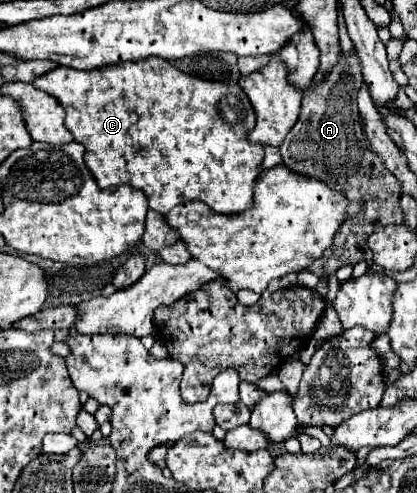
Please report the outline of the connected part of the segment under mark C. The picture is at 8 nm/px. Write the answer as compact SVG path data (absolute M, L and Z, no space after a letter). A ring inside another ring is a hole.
M144 58L138 62L120 62L120 64L110 66L110 70L74 70L74 68L58 66L50 72L38 76L32 84L34 84L34 88L48 92L50 96L54 96L62 104L62 108L66 112L66 128L72 132L76 142L84 144L84 148L86 148L84 162L86 162L88 170L92 172L96 184L102 190L106 190L110 186L120 186L120 184L130 184L134 188L140 188L148 198L148 206L160 214L166 214L174 206L178 206L182 202L192 202L192 200L204 202L206 206L210 206L218 214L238 214L238 212L248 210L252 206L252 190L254 190L254 182L260 174L264 148L252 146L246 140L246 130L254 128L254 110L252 110L246 94L242 92L242 88L238 84L220 84L220 82L208 82L208 80L198 82L196 76L180 72L168 60L162 60L162 58Z

